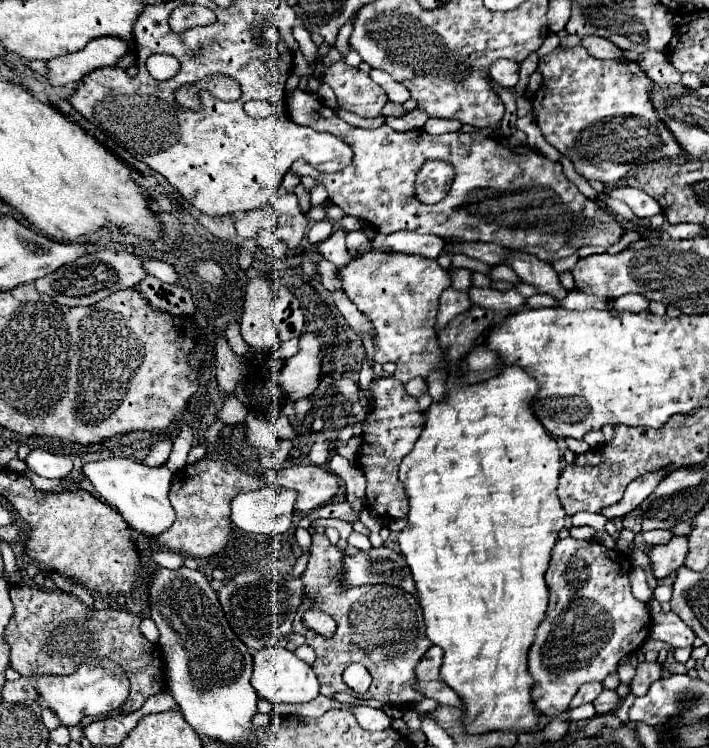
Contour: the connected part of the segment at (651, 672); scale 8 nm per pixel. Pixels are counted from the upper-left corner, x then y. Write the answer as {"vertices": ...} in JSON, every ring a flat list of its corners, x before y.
{"vertices":[[642,662,636,670,636,676,632,680,632,694,634,696,644,696,650,688,652,682,660,680,660,664,658,662]]}

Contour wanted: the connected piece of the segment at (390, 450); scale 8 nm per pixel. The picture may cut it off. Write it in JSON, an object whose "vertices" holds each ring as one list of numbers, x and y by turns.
{"vertices":[[394,376,376,378,372,388,372,404,370,416,364,420,364,434,362,434,362,450,358,464,366,476,366,504,378,516,386,520,398,520,408,514,408,500,398,480,398,464,402,458,412,450,416,444,422,428,424,428,424,412,420,410,416,398,412,398,400,380]]}

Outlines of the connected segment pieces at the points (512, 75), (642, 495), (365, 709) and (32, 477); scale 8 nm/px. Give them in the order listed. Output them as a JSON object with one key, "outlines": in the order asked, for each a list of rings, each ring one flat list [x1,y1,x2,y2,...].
{"outlines":[[[498,60,490,66,492,80,502,88,514,88,518,82,518,64,512,60]],[[650,472,650,474,630,482,626,492,624,492,624,498,620,502,616,502,614,506,602,508,602,516,606,516,608,520,614,520,614,518,622,518,624,514,638,508,654,492,654,488,660,484,664,474,666,472]],[[356,706,356,708,352,708,352,714,358,718,358,722,366,730,392,728,392,718,388,714,384,714,382,710,376,710,376,708,370,708,370,706]],[[24,474,38,490,44,490,44,492,48,492,48,490,54,490,56,486,60,486,60,480,46,480,46,478,40,478,38,474]]]}

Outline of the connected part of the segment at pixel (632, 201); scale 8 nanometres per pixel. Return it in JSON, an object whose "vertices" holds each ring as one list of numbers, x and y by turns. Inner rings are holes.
{"vertices":[[630,186,612,188,612,190,610,190,610,196,624,200,624,202,632,208,632,212,634,212,636,216,640,216,640,218,650,218,650,216,662,212,662,210,658,208,658,202,656,202,652,196,648,196,648,194,642,192,642,190,630,188]]}

